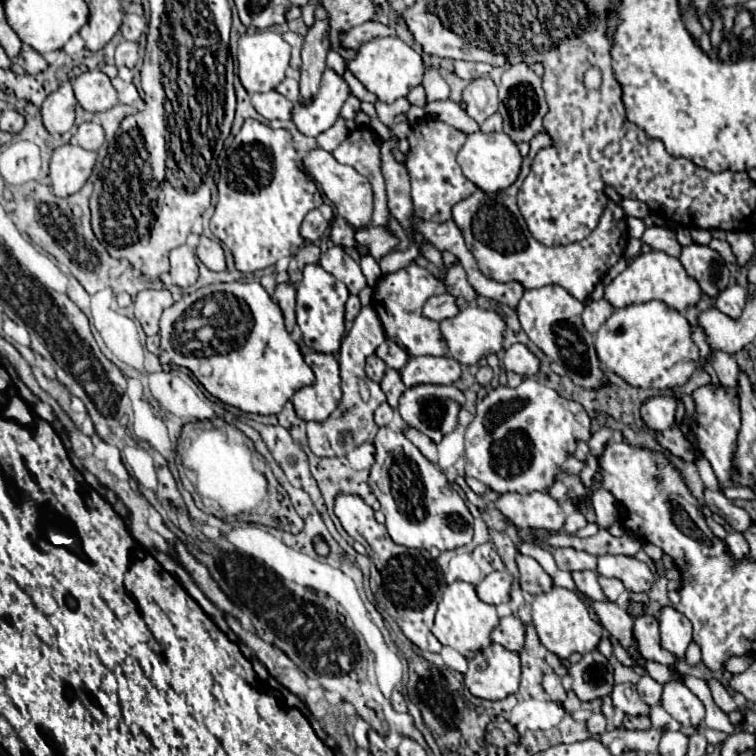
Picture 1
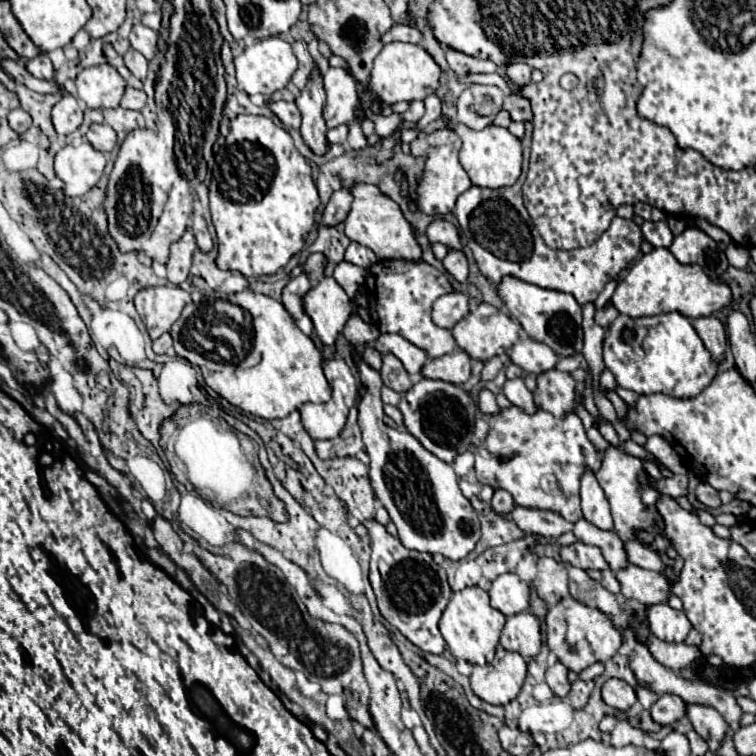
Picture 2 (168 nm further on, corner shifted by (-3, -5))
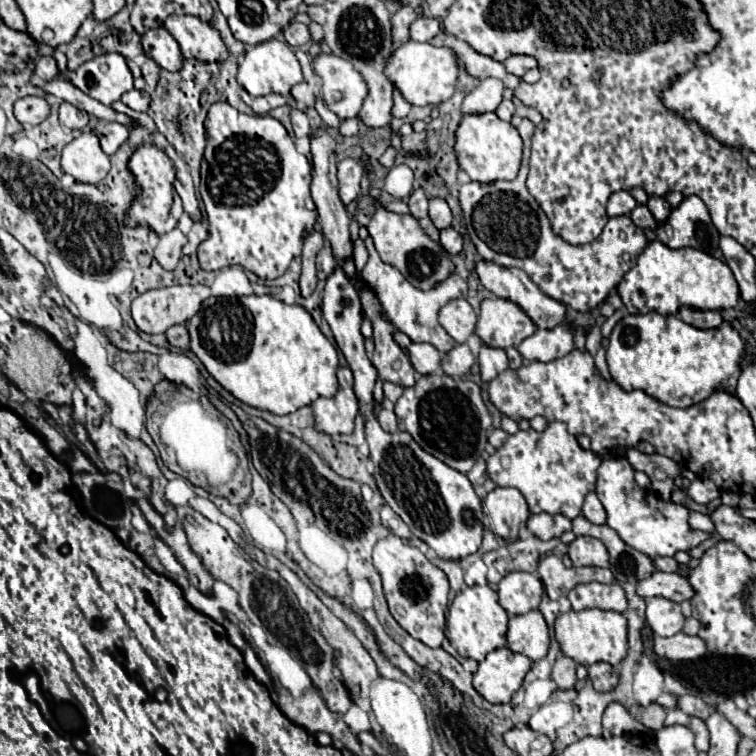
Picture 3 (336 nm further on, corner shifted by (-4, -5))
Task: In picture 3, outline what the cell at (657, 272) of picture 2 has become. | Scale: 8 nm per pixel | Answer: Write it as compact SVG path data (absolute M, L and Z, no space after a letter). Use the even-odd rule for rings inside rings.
M653 240L643 250L635 268L623 276L617 292L629 314L659 312L663 316L675 316L683 306L699 310L725 310L739 302L739 288L727 264L693 248L671 250L659 240Z

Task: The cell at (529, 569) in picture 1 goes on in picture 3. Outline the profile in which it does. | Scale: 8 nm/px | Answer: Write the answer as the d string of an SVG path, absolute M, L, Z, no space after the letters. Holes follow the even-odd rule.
M547 554L539 560L539 576L551 600L559 600L569 590L573 590L581 582L615 582L613 574L607 568L565 568L561 558L555 554Z

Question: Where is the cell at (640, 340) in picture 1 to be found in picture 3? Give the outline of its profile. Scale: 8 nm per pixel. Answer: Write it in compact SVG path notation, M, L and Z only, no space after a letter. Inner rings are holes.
M627 314L611 332L607 366L613 380L625 390L643 390L667 406L687 408L705 400L715 386L735 392L741 374L743 342L737 330L723 322L717 330L697 330L675 316Z

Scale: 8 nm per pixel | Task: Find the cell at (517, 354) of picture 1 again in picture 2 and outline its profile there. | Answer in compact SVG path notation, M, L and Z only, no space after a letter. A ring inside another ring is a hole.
M524 338L512 346L510 360L514 364L518 364L522 370L538 374L538 372L546 372L546 370L554 368L560 358L544 342L538 342L534 338Z

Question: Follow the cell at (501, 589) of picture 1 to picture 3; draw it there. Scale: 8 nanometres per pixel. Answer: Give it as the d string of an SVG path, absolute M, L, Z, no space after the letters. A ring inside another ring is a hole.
M511 572L499 582L497 594L499 604L509 614L527 614L531 610L537 610L543 594L543 584L537 574Z

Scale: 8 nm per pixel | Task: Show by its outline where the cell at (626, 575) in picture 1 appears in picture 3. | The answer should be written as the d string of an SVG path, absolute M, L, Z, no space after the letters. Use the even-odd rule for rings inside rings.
M653 572L649 578L643 578L637 582L637 594L641 598L653 598L661 596L673 602L683 602L693 596L693 590L687 582L687 578L679 574L665 574L665 572Z

